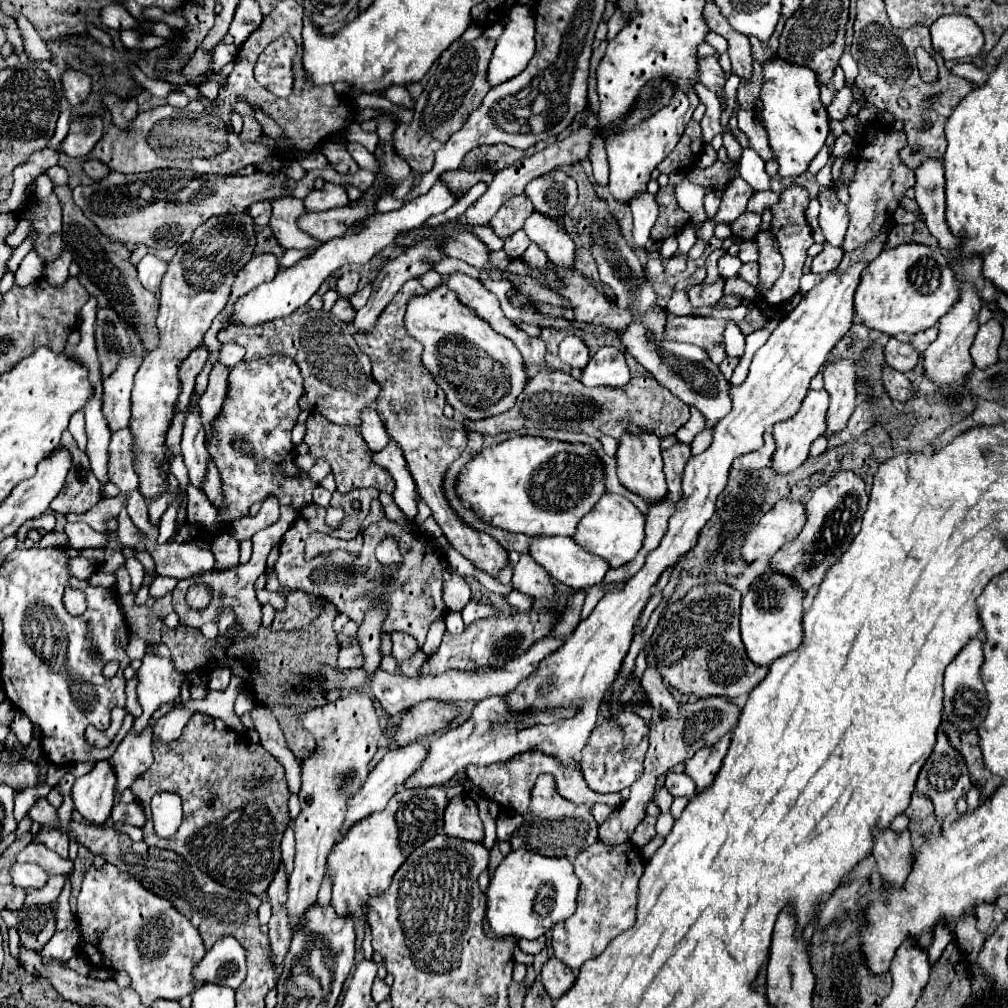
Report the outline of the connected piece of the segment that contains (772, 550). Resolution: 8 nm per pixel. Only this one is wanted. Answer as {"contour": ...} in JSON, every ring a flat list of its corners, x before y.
{"contour":[[780,500,762,520,746,534,738,558,746,564,760,556,776,554,786,542,792,542,804,526,804,506,800,502]]}

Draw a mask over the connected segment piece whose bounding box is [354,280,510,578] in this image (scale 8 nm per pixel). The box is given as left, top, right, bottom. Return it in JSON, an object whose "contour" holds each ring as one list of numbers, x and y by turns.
{"contour":[[408,280,400,292,394,296,394,300,382,310,380,318,376,320,376,326,370,332,354,332,354,340,358,348,370,358,372,362,372,378,380,384,380,396,378,396,378,414,390,434,394,438,406,458,408,470,416,482,416,490,420,498,430,506,432,516,436,524,442,528,446,540,454,550,458,550,464,558,468,558,476,570,490,574,492,578,498,576,498,572,508,566,508,552,488,534,480,534,468,526,464,526,456,514,450,510,446,496,442,492,442,478,446,468,466,450,468,436,464,432,464,424,454,418,444,416,446,406,446,394,436,384,436,378,428,372,428,368,422,364,422,346,412,336,408,336,404,328,404,312,408,306,408,300,412,296,426,294,426,288,420,284,420,280]]}

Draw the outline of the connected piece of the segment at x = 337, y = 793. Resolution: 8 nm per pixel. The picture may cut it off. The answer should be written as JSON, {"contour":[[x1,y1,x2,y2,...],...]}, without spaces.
{"contour":[[350,692,332,704,300,714,298,720,316,738,316,752,312,754,312,758,306,758,302,762,302,812,292,824,296,834,296,858,294,872,288,882,286,904,290,912,292,932,300,930,300,918,304,916,304,910,308,910,312,902,316,902,326,858,338,840,336,834,340,834,340,822,344,822,346,800,364,784,364,778,368,776,368,762,372,760,382,738,374,702,366,692]]}

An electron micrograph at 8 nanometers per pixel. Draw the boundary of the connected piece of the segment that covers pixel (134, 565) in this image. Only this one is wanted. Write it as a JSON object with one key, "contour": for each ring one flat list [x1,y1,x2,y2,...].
{"contour":[[124,556,124,566,126,566,130,575,131,591,136,595,143,582,144,568,138,560,135,558,126,558,126,556]]}

